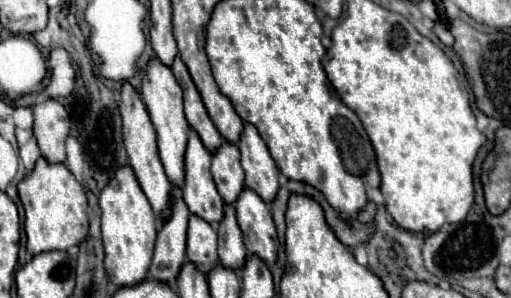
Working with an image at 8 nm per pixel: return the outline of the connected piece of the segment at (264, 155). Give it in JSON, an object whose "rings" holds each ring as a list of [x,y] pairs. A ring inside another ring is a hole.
{"rings":[[[245,125],[241,141],[241,165],[245,169],[245,185],[253,189],[265,203],[275,201],[279,191],[279,171],[269,149],[253,125]]]}

